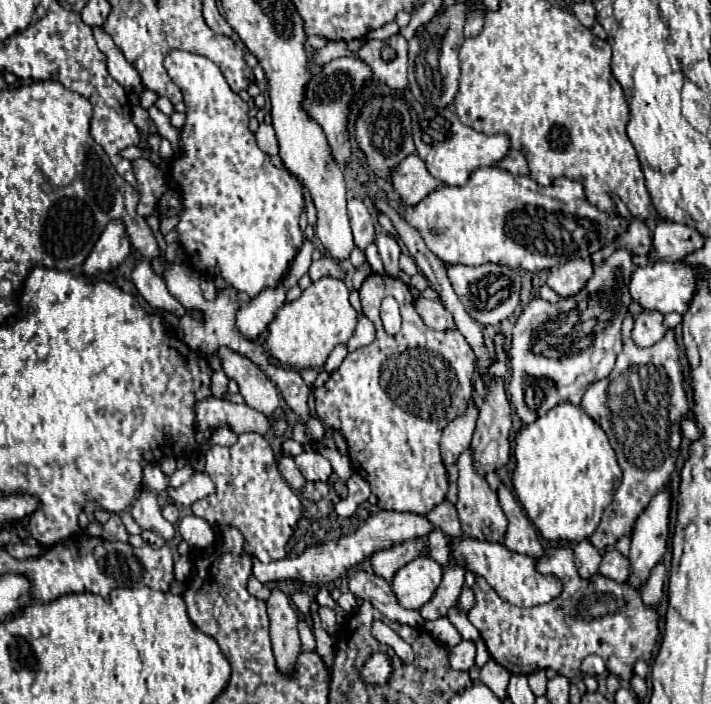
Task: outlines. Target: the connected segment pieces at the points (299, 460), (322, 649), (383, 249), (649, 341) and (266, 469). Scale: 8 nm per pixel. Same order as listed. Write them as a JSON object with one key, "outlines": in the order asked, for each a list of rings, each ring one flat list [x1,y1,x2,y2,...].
{"outlines":[[[302,453,296,459,296,467,300,469,300,473,304,475,306,481,324,481,328,483,330,475,332,475,332,467,328,463,326,457,322,457,320,453]],[[312,599,312,605,310,605,310,615,312,615,312,633,314,633,314,637,316,637,316,651,318,651,318,655,320,655,320,659,324,661,324,665,328,667,328,671,330,671,330,667,334,665,334,657,336,657,336,653,334,653,334,641,330,639,330,635,322,629,322,625,320,625,320,617,318,617,318,601,316,599]],[[380,231,380,233,376,233,376,237,374,237,374,243,376,243,376,247,378,247,378,253,380,253,382,261,384,261,386,275,392,275,392,277,396,277,396,275,398,275,398,271,400,271,400,267,398,267,400,247,398,247,396,239,394,239,392,235,388,235,388,233]],[[642,311,636,317,636,325,632,331,632,339,638,347,650,347,656,341,660,341,666,333,664,327,664,315,660,311]],[[242,433,238,437,238,443,232,447,214,445,206,457,206,473,216,483,216,493,196,501,192,505,192,513,206,519,214,527,236,527,244,535,244,549,250,555,258,557,262,563,284,559,286,557,286,543,294,535,298,521,304,515,304,505,298,499,298,495,288,487,288,483,282,479,268,441,258,433]]]}

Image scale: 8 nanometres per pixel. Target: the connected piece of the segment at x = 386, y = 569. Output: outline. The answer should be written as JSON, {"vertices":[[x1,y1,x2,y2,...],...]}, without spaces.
{"vertices":[[416,537,416,539,410,539,410,541,398,543,390,549,374,553,370,557,370,563,372,563,374,573,384,577,390,583,394,573,400,567,404,567,406,563,410,563,418,557,424,557,424,555,428,555,428,539,426,537]]}

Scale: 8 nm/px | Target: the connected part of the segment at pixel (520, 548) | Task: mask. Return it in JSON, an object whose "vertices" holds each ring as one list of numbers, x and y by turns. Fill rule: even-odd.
{"vertices":[[506,485,498,487,498,501,500,501,500,507,502,507,506,519,508,519,504,545,508,549,516,551,516,553,522,553,522,555,542,557,544,549,542,549,540,541,538,541,536,529,532,527,532,523,526,517,522,505,518,503,514,493]]}

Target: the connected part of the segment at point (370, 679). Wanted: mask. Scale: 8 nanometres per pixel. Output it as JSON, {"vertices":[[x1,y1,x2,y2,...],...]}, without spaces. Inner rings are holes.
{"vertices":[[376,653,376,655,372,655,372,657,368,659,368,663,364,665,364,669,362,669,362,679,364,679,366,683,370,683,370,685,376,685,376,683,388,681,390,673,392,673,392,665,390,665,388,657,382,655,382,653]]}

